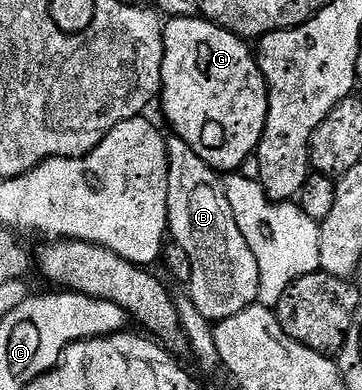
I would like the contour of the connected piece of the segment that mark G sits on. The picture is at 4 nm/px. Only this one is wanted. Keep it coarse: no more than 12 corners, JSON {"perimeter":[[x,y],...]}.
{"perimeter":[[202,17],[163,29],[163,115],[238,172],[267,120],[250,46]]}

